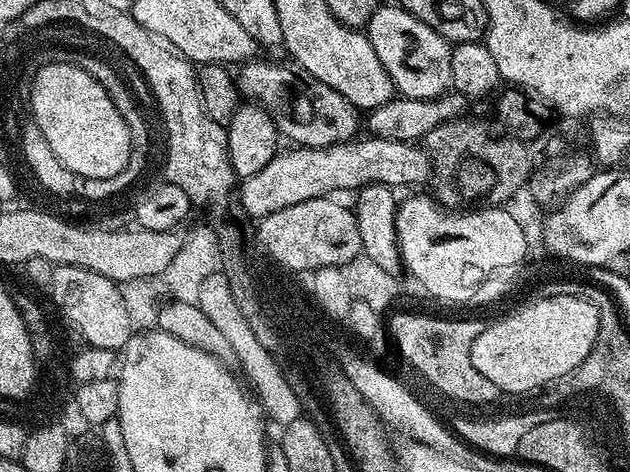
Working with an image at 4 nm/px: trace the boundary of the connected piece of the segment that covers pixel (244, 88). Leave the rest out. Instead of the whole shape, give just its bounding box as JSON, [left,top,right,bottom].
[237,60,361,149]

